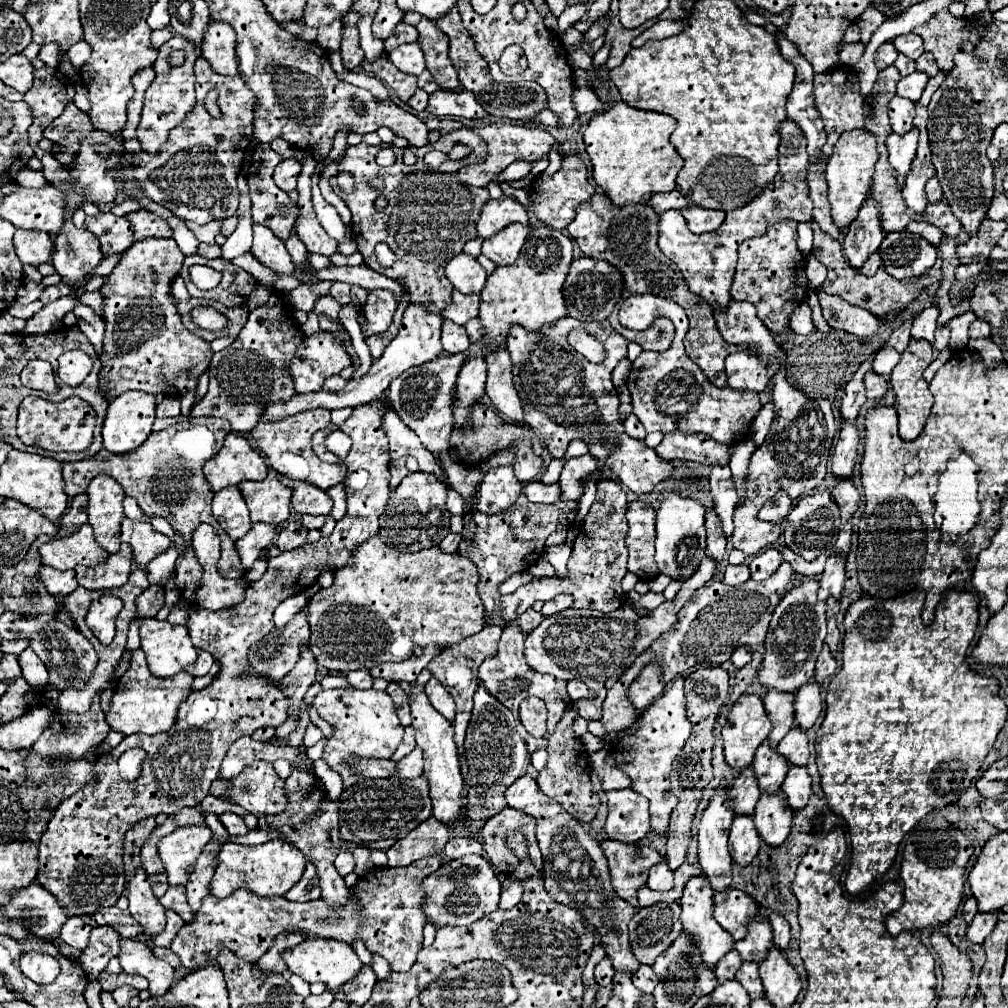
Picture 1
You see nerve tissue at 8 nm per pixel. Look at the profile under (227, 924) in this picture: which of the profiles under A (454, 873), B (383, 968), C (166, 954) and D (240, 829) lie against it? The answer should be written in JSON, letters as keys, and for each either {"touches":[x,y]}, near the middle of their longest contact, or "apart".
{"A":{"touches":[424,891]},"B":{"touches":[386,960]},"C":{"touches":[176,955]},"D":"apart"}

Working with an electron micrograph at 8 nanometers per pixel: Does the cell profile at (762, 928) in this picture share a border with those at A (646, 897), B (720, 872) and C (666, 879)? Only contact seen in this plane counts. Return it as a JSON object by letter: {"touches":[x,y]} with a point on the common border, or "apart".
{"A":"apart","B":"apart","C":"apart"}

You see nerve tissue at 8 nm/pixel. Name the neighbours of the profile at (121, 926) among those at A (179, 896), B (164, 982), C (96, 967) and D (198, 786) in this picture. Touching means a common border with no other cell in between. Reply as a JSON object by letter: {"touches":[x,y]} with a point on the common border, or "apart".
{"A":"apart","B":{"touches":[131,937]},"C":{"touches":[110,926]},"D":{"touches":[98,911]}}

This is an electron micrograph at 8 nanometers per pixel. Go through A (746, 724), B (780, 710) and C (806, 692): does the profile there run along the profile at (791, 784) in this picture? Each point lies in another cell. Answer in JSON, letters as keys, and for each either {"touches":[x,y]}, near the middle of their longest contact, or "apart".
{"A":"apart","B":"apart","C":"apart"}

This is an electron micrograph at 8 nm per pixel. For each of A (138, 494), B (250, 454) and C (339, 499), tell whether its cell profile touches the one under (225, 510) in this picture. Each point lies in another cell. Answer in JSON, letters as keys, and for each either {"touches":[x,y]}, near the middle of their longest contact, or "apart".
{"A":{"touches":[217,520]},"B":{"touches":[226,487]},"C":"apart"}

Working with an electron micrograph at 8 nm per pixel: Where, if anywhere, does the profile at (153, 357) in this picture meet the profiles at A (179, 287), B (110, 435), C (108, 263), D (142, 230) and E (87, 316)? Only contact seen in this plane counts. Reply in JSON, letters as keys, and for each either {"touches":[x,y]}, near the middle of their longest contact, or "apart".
{"A":{"touches":[171,286]},"B":{"touches":[133,390]},"C":{"touches":[115,265]},"D":{"touches":[154,237]},"E":{"touches":[104,334]}}

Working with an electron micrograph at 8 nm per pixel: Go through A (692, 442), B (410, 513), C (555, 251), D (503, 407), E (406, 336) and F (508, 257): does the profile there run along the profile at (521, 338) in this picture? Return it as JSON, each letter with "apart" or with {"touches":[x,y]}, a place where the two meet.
{"A":{"touches":[662,458]},"B":"apart","C":{"touches":[530,329]},"D":{"touches":[513,381]},"E":"apart","F":"apart"}

